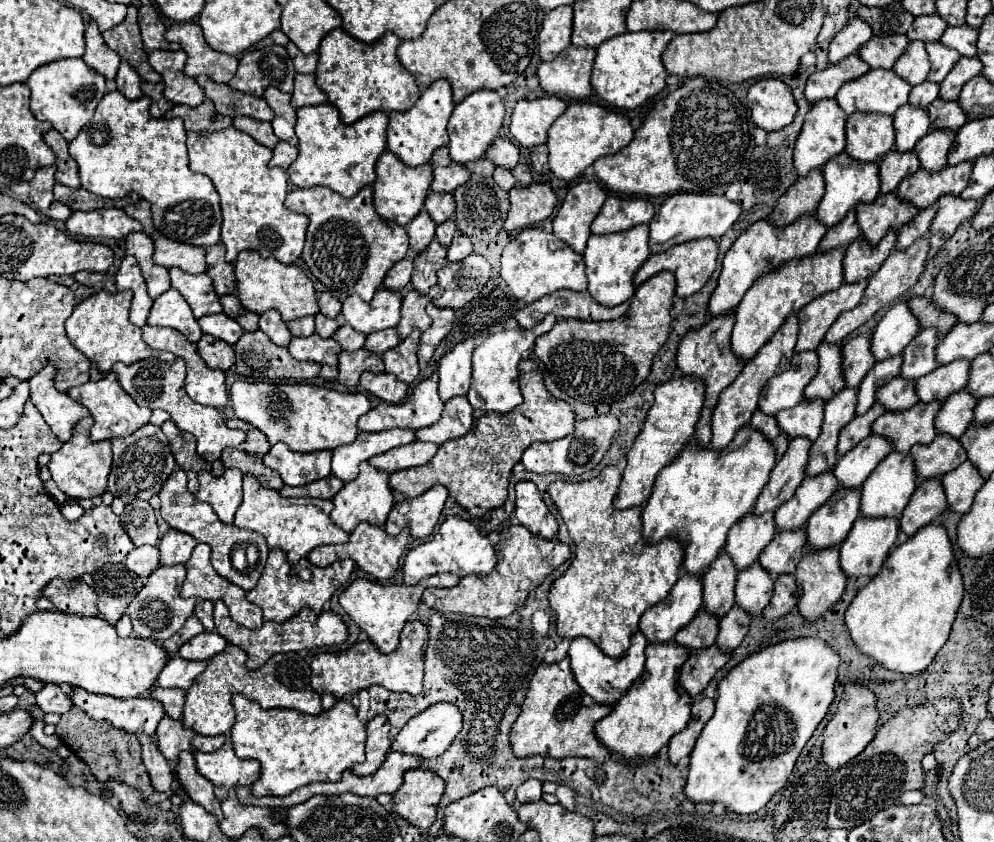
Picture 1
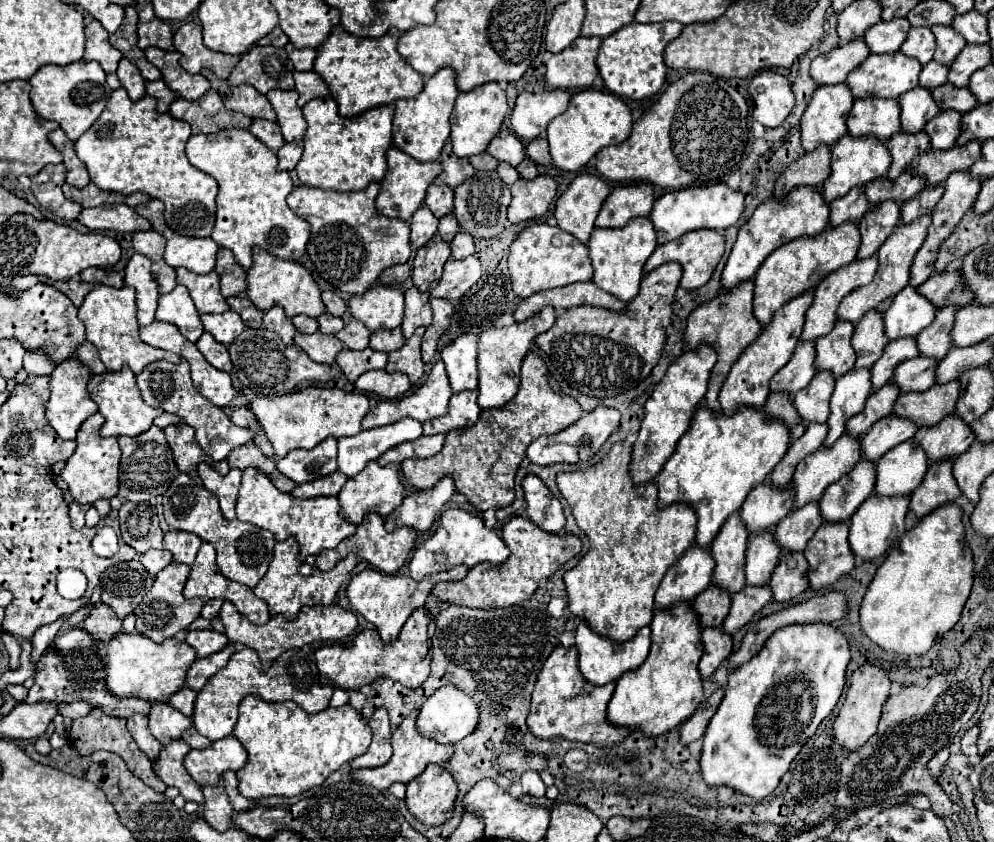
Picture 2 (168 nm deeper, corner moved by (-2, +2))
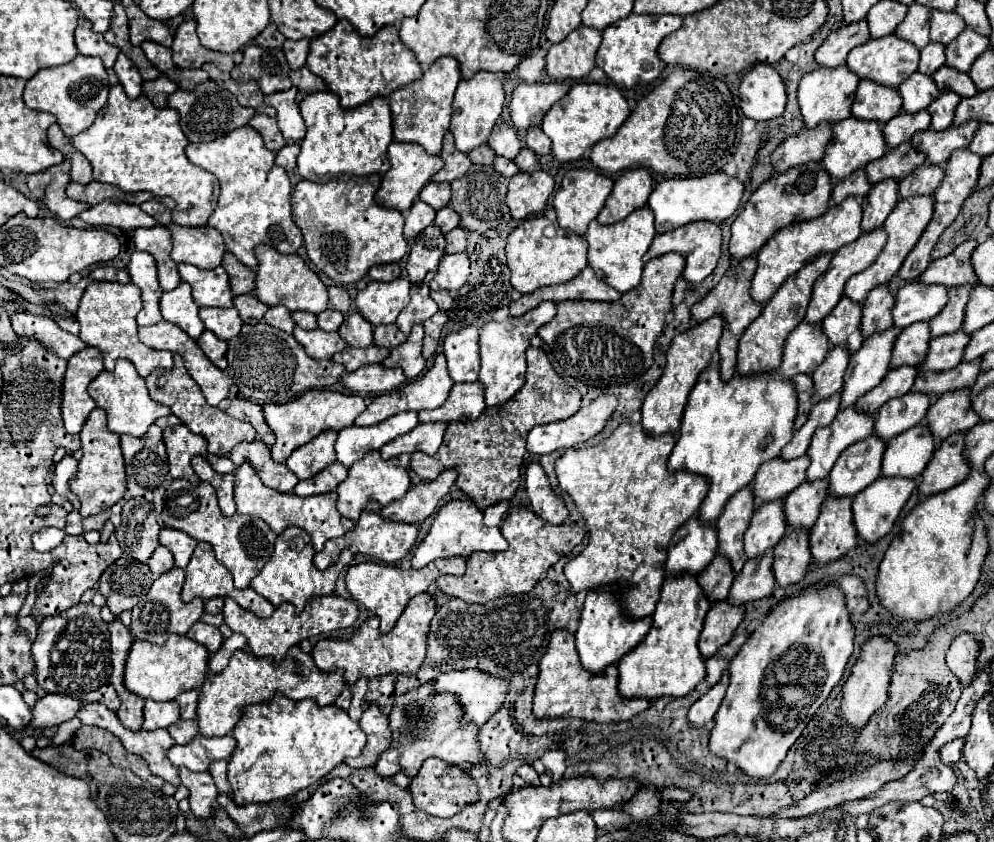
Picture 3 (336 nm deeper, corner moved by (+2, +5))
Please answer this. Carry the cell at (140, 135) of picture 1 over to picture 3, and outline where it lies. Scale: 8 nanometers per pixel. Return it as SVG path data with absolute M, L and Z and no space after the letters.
M114 85L110 89L108 101L106 105L100 109L98 117L94 119L94 123L82 131L80 135L72 137L72 145L90 159L92 163L92 175L96 181L100 183L110 183L116 185L128 193L136 193L136 191L150 191L152 195L168 195L176 201L176 207L172 211L172 221L182 225L182 227L204 227L208 217L212 215L214 207L216 207L216 197L218 197L218 189L216 189L216 177L208 171L204 171L202 167L196 167L188 161L184 149L188 145L186 135L182 133L180 125L178 125L178 113L170 107L164 109L156 109L152 105L152 101L144 95L140 95L138 99L128 99L124 89L120 85Z

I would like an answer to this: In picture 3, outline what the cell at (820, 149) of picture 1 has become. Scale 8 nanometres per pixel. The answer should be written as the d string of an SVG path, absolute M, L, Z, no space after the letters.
M820 67L812 73L806 73L800 81L800 87L798 87L798 103L800 103L800 113L804 117L806 127L812 129L822 121L834 125L842 119L848 119L852 95L856 93L858 81L860 79L856 79L856 75L852 75L852 71L848 71L848 67L838 67L838 69Z

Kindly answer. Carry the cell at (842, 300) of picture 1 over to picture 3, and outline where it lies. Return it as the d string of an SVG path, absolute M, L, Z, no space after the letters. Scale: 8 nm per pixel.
M880 227L880 229L872 231L872 233L860 235L860 239L858 239L856 243L850 243L848 247L842 247L840 251L836 251L836 255L832 257L832 261L830 261L830 265L828 265L828 271L822 273L822 275L816 279L816 283L814 283L812 299L810 299L810 305L808 305L808 311L806 311L804 321L806 321L806 323L820 323L822 319L826 319L826 317L830 315L830 311L836 307L836 303L840 301L844 283L846 283L852 275L856 275L856 273L868 269L868 267L876 261L876 257L878 257L880 251L884 249L884 245L886 245L886 231Z

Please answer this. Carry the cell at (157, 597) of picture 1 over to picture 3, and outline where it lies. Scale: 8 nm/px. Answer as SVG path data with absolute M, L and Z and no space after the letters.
M172 567L166 573L162 573L150 587L148 595L132 609L132 625L130 631L134 633L136 639L144 639L156 645L162 645L168 635L184 635L202 615L204 611L204 601L202 599L192 599L190 603L184 603L180 599L180 589L184 585L184 569Z

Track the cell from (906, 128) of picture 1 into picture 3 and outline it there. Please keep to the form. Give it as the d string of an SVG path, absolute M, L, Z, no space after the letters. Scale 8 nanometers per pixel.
M916 71L916 75L910 75L900 87L898 87L898 93L902 97L902 109L906 113L918 113L922 109L926 109L934 99L936 95L940 95L936 83L932 81L930 75L920 75Z

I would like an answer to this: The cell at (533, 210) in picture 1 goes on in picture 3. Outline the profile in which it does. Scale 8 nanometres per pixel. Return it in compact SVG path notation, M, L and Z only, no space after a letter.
M546 171L518 173L508 181L506 203L514 219L522 221L544 211L554 191L554 179Z

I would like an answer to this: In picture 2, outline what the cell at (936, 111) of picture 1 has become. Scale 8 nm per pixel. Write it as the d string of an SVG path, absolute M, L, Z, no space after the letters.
M946 82L944 86L938 86L936 90L932 90L934 100L938 102L938 106L942 110L958 110L960 114L970 112L972 108L978 106L976 98L972 96L972 92L968 88L956 88L950 82Z

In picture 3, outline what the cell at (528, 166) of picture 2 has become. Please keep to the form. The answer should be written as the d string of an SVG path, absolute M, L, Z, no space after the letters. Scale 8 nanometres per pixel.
M522 149L514 161L516 161L518 169L520 169L520 171L524 171L524 173L534 173L534 171L538 171L538 169L540 169L536 153L534 153L534 151L530 151L530 149Z

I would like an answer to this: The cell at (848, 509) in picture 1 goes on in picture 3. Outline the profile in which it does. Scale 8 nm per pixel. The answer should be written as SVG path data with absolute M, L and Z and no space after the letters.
M864 439L864 443L856 443L856 447L848 447L844 455L836 461L828 477L828 493L836 499L854 497L864 487L872 485L880 477L880 463L884 453L884 443L878 439Z

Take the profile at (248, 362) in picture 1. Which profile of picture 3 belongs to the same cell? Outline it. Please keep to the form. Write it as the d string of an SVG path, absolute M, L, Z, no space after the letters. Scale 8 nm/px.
M262 321L256 325L242 325L240 333L228 341L228 351L232 351L232 359L228 359L228 373L238 385L240 395L260 405L288 403L302 391L330 387L344 371L344 367L334 361L316 361L308 357L292 335Z

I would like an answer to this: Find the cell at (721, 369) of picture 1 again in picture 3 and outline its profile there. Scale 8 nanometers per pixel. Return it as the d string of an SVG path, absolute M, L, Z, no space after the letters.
M748 257L748 259L742 259L742 261L732 263L732 267L724 273L724 277L720 279L720 283L700 303L696 303L692 307L692 319L696 323L704 323L706 319L716 317L716 315L724 319L724 329L722 329L722 337L720 337L720 343L718 343L718 367L720 367L722 381L730 381L732 375L736 373L736 347L738 347L738 339L742 337L744 329L762 311L762 305L758 305L750 297L750 293L748 293L754 271L756 271L756 259L754 257Z

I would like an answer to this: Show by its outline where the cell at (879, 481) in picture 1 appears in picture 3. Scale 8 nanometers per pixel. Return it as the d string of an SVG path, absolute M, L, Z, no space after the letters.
M920 423L912 427L912 431L904 431L892 443L886 443L886 451L882 457L882 475L884 477L918 477L928 465L934 439L928 435L928 429Z

